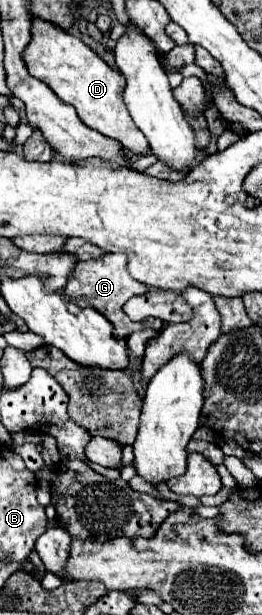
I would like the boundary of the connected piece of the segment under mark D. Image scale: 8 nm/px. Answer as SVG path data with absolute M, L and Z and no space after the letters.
M34 17L30 35L30 43L22 53L22 59L26 61L30 75L42 79L64 103L70 103L76 109L82 123L86 123L86 127L92 127L94 131L110 139L116 139L122 145L122 149L132 155L146 155L150 145L144 133L132 123L132 117L128 115L128 109L122 101L122 91L126 83L124 75L108 67L76 35L62 31L60 27L40 17Z

